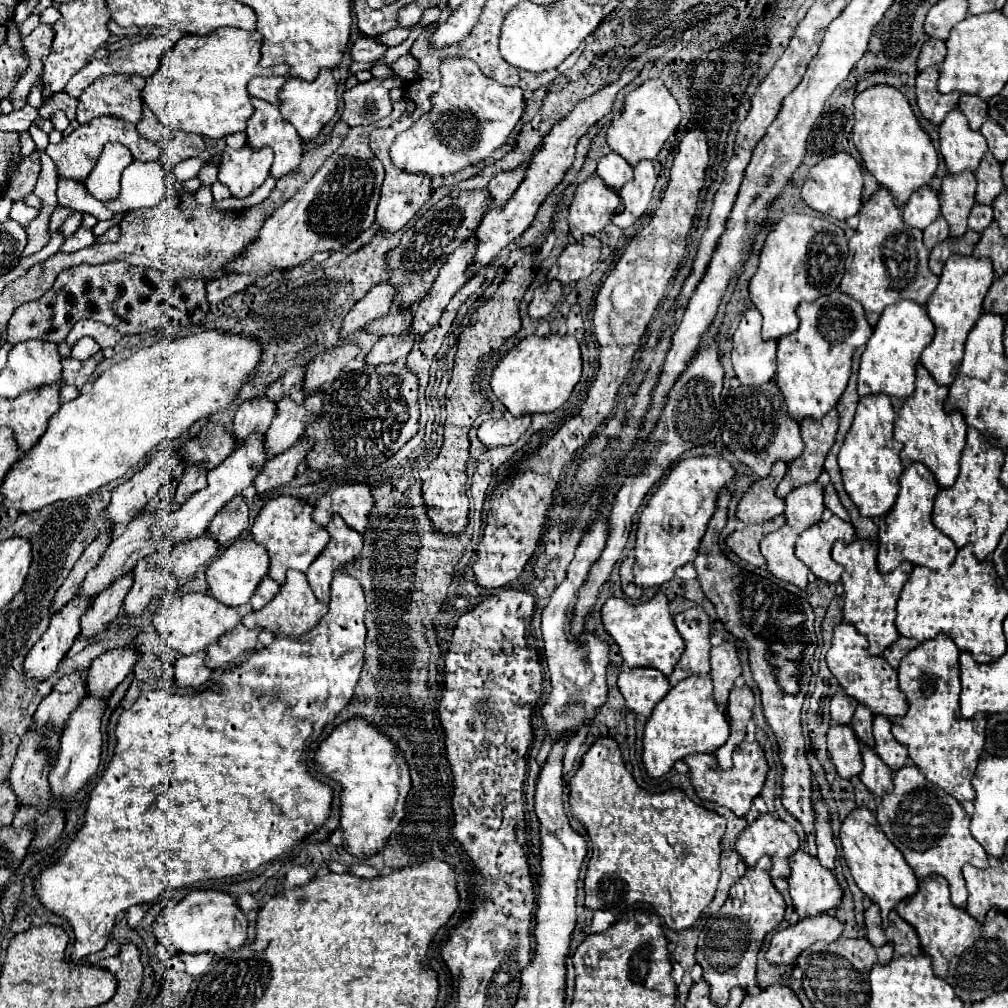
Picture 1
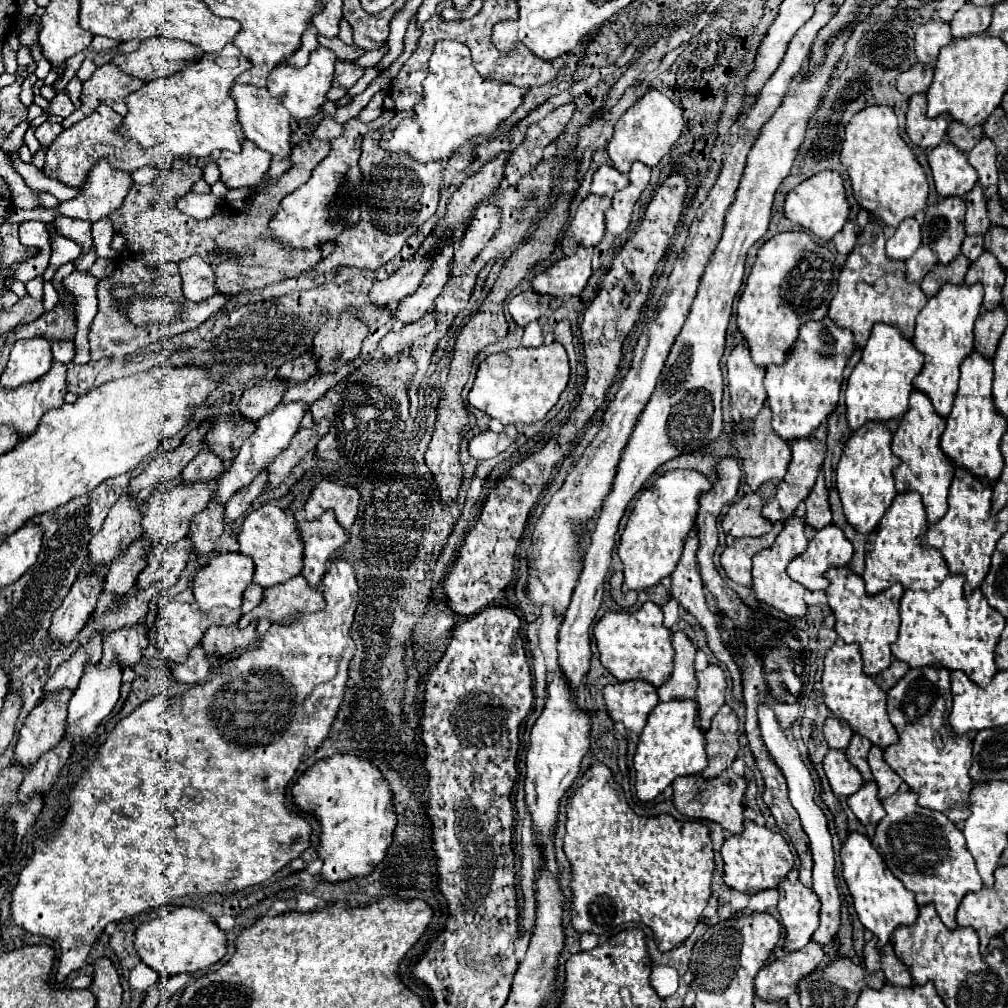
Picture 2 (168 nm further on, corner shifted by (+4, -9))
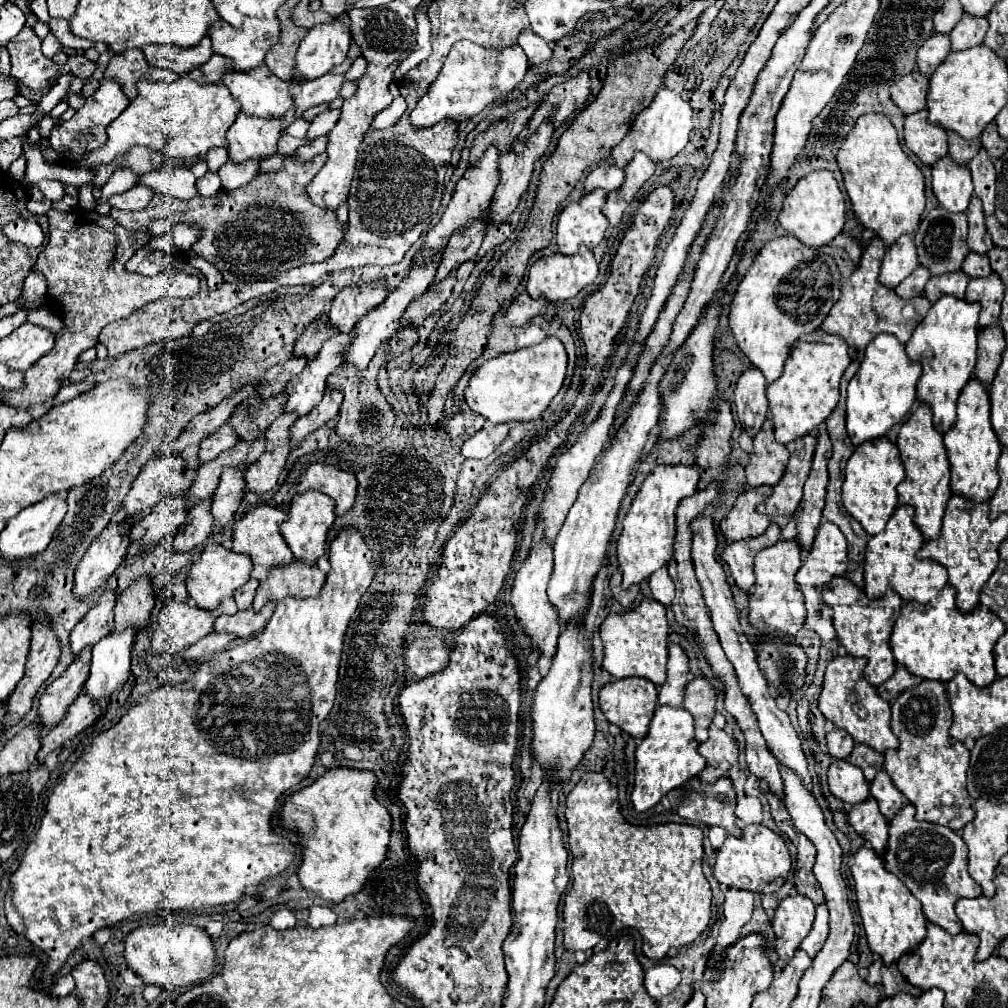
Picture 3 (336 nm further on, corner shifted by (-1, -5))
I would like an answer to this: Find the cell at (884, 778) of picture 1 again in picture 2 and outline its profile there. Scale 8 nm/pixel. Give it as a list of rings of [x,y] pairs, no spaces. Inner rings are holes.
[[[866,782],[854,796],[848,798],[848,806],[864,826],[876,826],[886,816],[882,802],[878,800],[876,782]]]

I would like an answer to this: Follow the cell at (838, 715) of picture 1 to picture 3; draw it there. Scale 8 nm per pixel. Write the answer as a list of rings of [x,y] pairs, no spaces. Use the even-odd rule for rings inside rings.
[[[833,728],[831,732],[827,732],[827,750],[833,758],[847,758],[853,750],[855,742],[851,740],[849,732]]]

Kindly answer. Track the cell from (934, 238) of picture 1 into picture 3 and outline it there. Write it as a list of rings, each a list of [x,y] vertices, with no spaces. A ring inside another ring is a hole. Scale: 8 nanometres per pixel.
[[[917,266],[897,288],[895,292],[901,296],[901,298],[913,298],[913,296],[919,296],[923,294],[923,286],[925,282],[931,278],[931,272],[927,272],[925,266]]]

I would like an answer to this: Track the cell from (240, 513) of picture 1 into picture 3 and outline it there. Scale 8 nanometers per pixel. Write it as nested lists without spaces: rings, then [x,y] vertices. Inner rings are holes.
[[[281,414],[265,432],[265,452],[251,464],[245,472],[245,494],[253,492],[257,496],[275,488],[277,478],[287,462],[289,454],[289,428],[297,420],[297,414]]]

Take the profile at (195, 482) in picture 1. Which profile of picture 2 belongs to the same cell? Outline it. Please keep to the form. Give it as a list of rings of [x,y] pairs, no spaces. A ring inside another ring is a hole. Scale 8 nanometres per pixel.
[[[204,446],[200,450],[200,454],[188,462],[188,466],[182,470],[182,480],[184,482],[202,482],[208,478],[218,476],[224,470],[224,462],[212,454],[212,450],[208,446]]]

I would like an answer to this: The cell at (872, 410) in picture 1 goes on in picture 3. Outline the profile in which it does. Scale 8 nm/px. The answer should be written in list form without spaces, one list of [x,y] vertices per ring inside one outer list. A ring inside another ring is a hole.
[[[877,438],[855,448],[845,466],[843,482],[843,506],[863,526],[869,536],[885,530],[887,520],[897,508],[897,484],[905,478],[905,470],[899,458],[897,446],[889,438]]]

